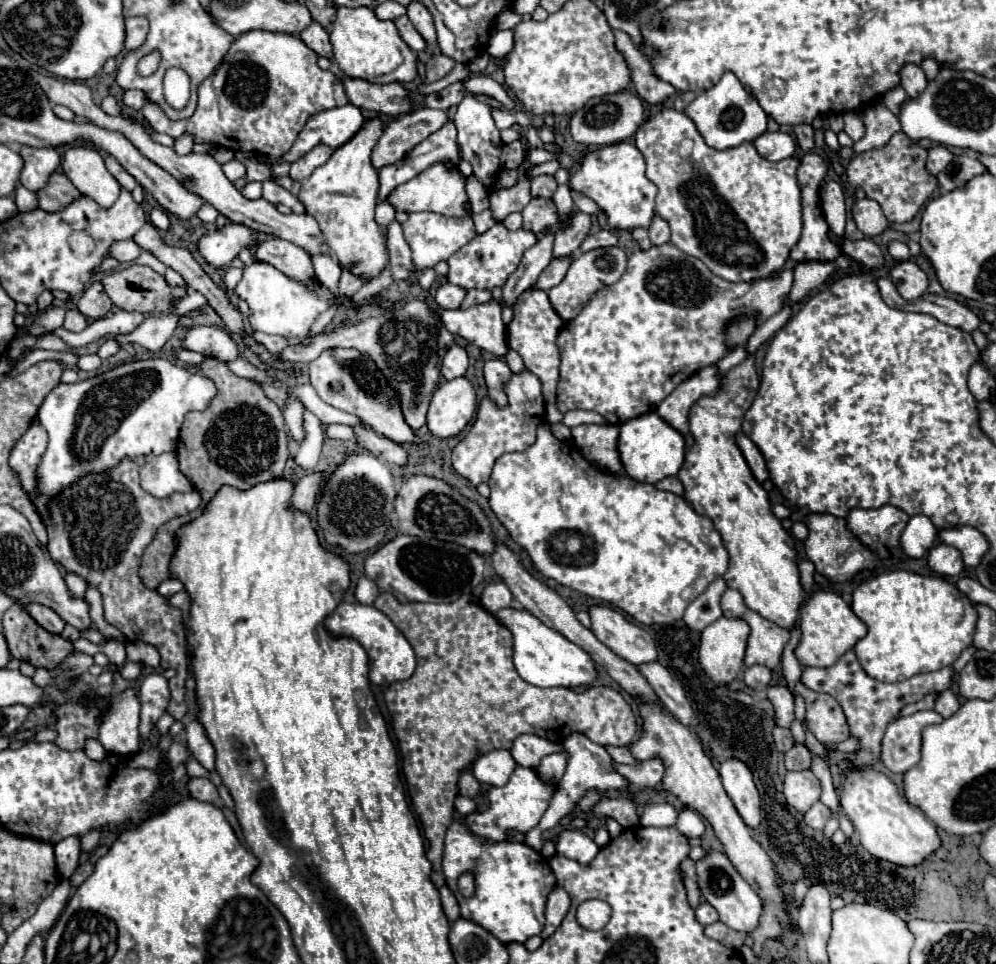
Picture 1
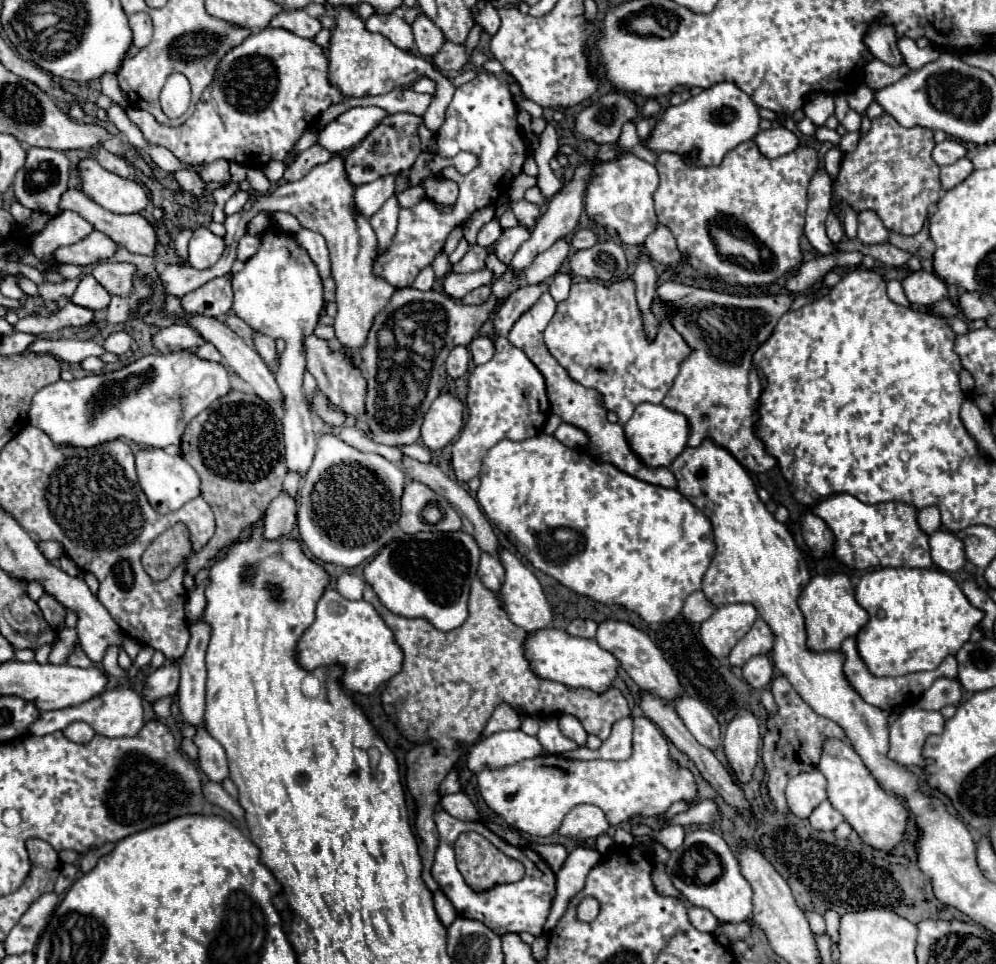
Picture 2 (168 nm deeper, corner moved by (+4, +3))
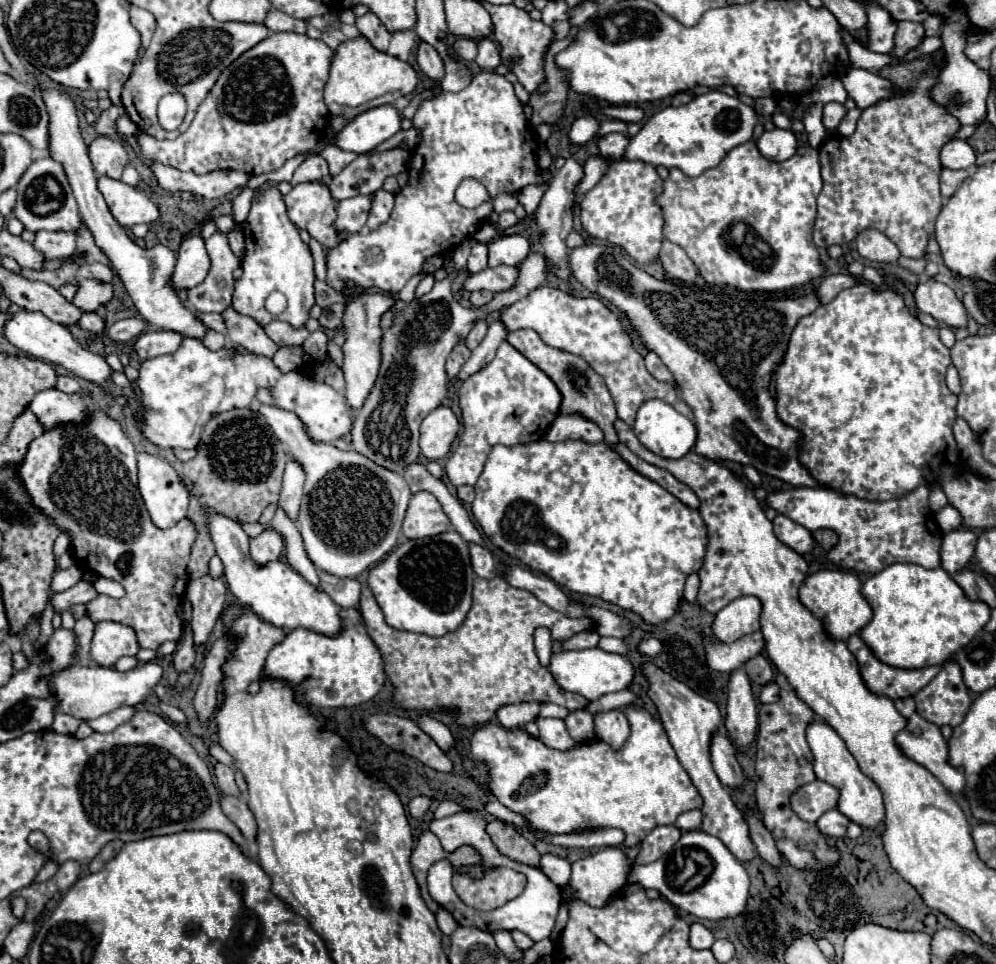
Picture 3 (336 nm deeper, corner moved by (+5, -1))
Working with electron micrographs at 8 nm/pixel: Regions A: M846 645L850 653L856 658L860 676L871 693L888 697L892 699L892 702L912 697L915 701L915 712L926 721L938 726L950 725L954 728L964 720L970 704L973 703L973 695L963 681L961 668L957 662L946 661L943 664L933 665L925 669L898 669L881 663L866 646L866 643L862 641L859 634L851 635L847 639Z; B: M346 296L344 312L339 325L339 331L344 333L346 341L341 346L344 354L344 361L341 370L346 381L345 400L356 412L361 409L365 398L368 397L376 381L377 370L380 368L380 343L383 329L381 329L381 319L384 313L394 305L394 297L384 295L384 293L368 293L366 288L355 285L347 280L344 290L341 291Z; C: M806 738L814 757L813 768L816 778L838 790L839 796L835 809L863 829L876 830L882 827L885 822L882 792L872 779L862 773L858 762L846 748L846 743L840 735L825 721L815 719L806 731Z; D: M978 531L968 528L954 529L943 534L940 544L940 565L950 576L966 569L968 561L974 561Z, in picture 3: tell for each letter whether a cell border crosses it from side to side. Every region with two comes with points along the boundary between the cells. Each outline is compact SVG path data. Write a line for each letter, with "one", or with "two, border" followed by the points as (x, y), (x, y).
A: two, border (944, 663), (941, 669), (912, 697)
B: one
C: one
D: one

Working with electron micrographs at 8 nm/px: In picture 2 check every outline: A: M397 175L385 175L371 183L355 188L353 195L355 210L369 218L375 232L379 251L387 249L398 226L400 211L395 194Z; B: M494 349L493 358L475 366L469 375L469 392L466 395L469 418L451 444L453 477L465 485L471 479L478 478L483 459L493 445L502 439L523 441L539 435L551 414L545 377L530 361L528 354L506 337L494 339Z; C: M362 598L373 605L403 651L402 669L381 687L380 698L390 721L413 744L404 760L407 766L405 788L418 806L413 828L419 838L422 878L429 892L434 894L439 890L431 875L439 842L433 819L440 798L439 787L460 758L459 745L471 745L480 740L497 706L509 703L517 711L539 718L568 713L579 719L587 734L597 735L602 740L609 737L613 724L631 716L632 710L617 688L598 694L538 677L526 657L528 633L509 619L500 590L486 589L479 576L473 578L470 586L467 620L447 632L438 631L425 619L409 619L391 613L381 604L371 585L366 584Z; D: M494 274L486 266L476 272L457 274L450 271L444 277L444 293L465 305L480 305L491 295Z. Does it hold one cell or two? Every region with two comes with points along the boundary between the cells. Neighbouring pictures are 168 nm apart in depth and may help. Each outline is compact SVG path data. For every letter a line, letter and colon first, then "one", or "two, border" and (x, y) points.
A: two, border (394, 194), (381, 206), (370, 218)
B: one
C: one
D: two, border (490, 286), (488, 284), (477, 286), (460, 300)

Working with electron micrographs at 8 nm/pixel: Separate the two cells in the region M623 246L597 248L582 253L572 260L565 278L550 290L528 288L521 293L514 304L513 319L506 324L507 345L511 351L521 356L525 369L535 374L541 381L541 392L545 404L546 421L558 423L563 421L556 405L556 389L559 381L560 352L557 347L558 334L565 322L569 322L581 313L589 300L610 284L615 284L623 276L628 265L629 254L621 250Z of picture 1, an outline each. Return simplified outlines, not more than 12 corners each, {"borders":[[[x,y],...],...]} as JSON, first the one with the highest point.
{"borders":[[[623,246],[597,248],[572,260],[547,291],[563,322],[623,276]],[[547,291],[512,304],[507,345],[541,381],[546,421],[556,405],[564,325]]]}

